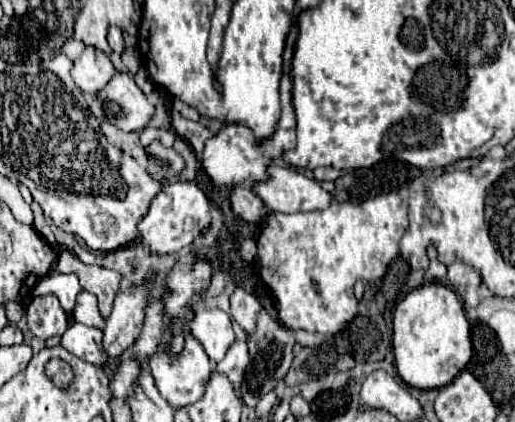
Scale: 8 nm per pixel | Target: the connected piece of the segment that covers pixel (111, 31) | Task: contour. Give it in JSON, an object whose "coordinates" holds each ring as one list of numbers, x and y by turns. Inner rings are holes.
{"coordinates":[[110,26,107,32,107,41,113,52,117,54,123,53,125,46,120,28]]}

